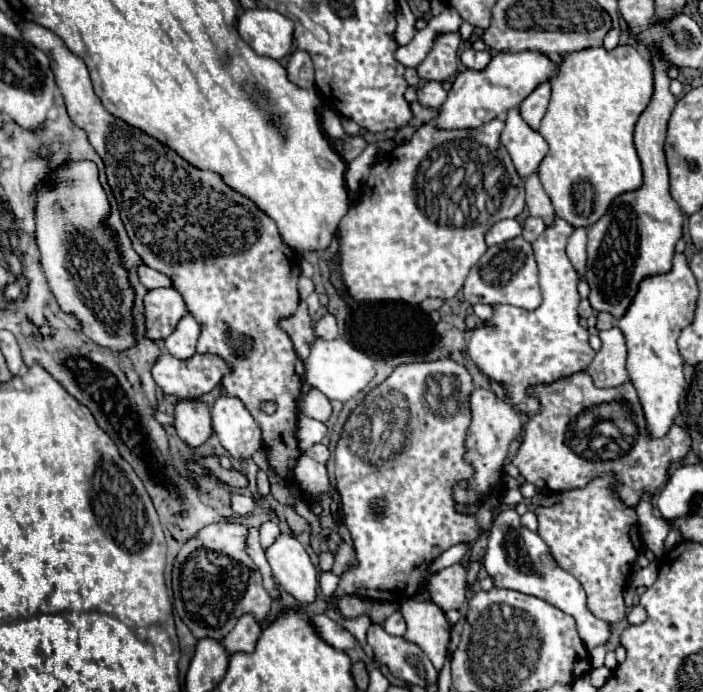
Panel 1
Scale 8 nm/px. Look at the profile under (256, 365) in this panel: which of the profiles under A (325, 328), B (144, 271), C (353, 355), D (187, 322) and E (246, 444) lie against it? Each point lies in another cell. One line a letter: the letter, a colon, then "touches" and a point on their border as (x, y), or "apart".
A: apart
B: touches (159, 271)
C: touches (303, 369)
D: touches (199, 327)
E: touches (250, 412)

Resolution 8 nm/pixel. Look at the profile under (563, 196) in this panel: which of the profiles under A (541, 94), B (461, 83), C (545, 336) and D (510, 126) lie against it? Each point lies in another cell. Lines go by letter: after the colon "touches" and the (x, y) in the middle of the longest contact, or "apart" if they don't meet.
A: touches (547, 106)
B: touches (555, 72)
C: touches (566, 220)
D: touches (547, 150)

